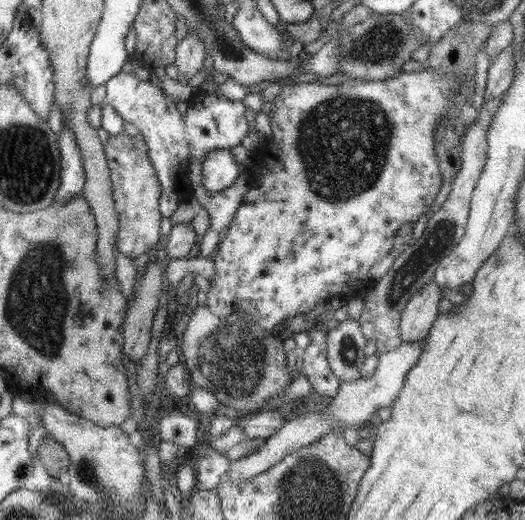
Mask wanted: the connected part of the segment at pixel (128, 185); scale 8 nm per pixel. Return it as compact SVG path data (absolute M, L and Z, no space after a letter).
M125 122L124 131L120 135L110 135L103 145L103 150L109 167L114 207L119 221L117 251L134 262L146 254L161 237L162 217L159 210L161 187L154 166L149 160L143 135L134 125Z

